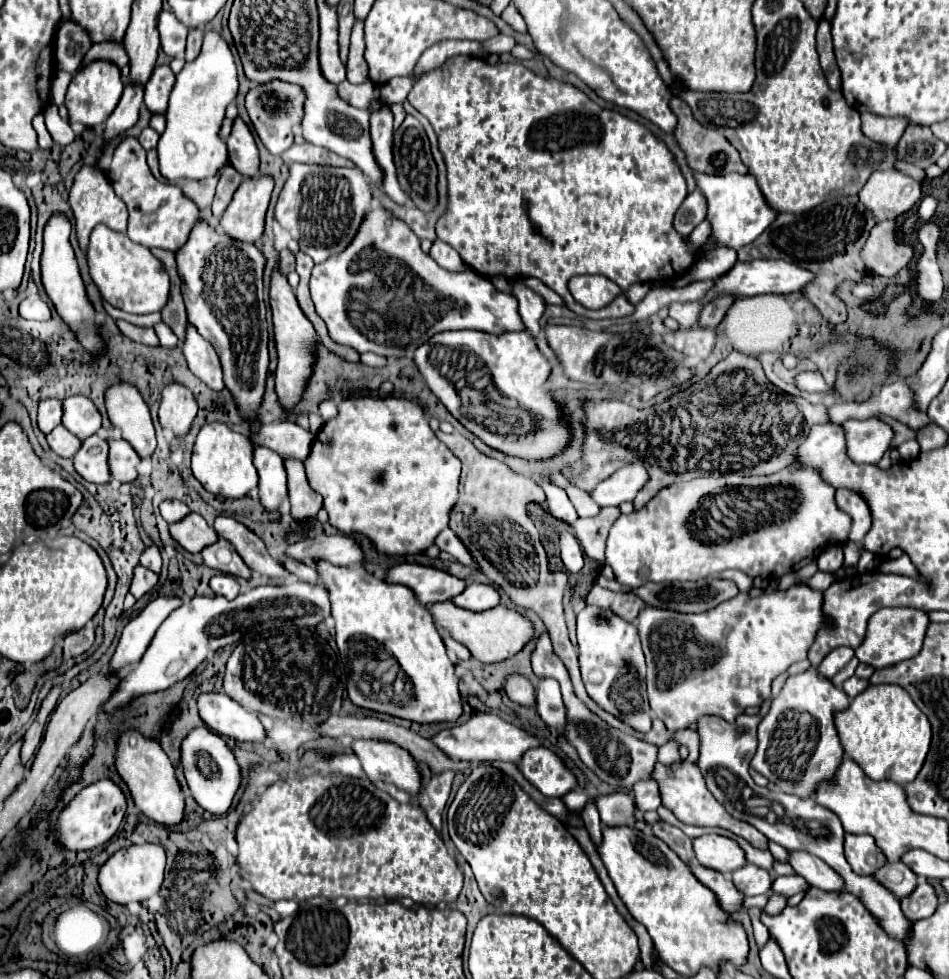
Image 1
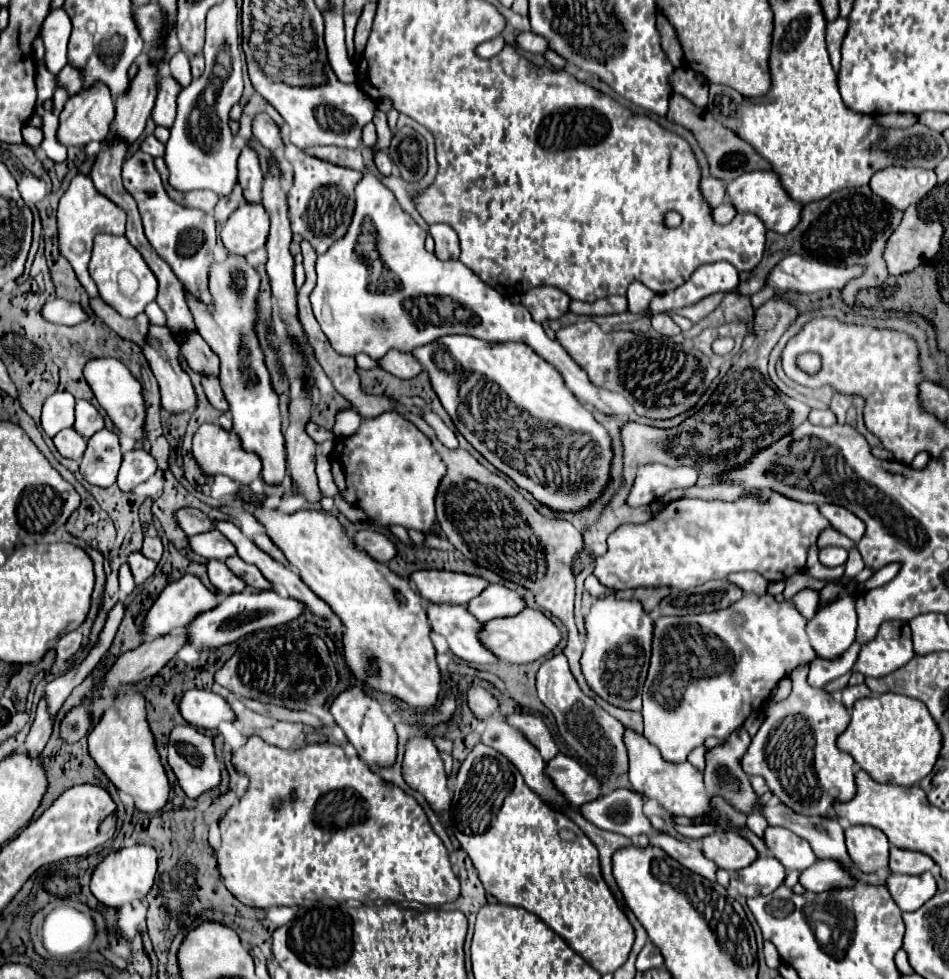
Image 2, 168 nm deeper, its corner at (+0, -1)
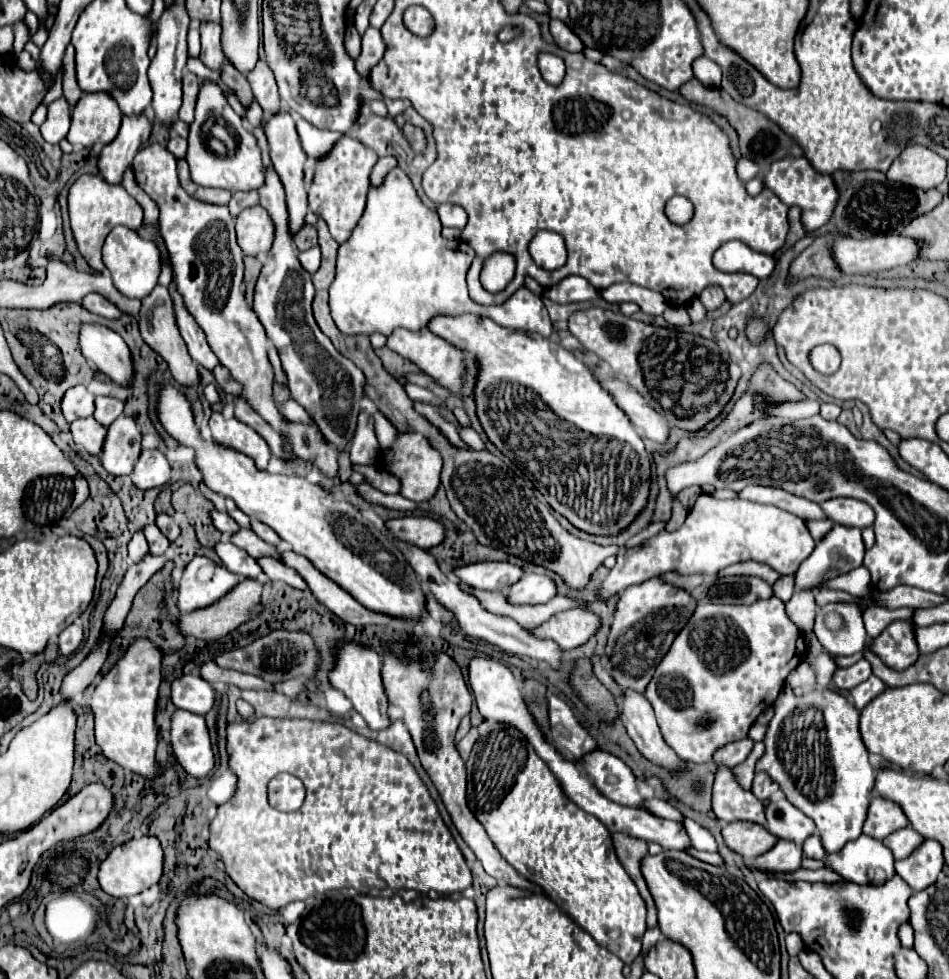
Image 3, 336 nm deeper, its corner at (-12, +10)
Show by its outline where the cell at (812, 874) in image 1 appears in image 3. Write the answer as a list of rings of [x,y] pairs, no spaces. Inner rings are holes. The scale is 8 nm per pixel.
[[[780,790],[764,806],[764,814],[768,832],[778,838],[792,840],[798,846],[802,846],[802,842],[816,832],[812,820],[808,820],[808,816],[804,816],[796,806],[792,806]]]

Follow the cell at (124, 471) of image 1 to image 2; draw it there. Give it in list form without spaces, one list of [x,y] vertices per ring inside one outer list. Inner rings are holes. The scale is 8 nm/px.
[[[144,449],[126,451],[118,473],[118,487],[122,491],[130,491],[138,483],[144,483],[146,479],[150,479],[154,471],[156,471],[156,461]]]

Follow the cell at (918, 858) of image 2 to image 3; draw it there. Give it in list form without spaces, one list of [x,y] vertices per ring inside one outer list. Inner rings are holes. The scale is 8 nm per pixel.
[[[904,828],[904,830],[896,830],[892,832],[892,836],[884,838],[882,842],[892,850],[894,858],[900,860],[900,858],[906,858],[908,854],[914,852],[914,848],[918,848],[922,844],[922,836],[918,832],[914,832],[912,828]]]

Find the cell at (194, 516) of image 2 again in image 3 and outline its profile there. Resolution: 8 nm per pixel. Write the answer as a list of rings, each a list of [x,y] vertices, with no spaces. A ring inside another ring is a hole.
[[[212,512],[212,522],[214,522],[214,526],[222,532],[222,534],[226,534],[226,536],[232,536],[232,534],[236,534],[238,530],[240,530],[240,526],[228,516],[228,514],[222,514],[222,512]]]

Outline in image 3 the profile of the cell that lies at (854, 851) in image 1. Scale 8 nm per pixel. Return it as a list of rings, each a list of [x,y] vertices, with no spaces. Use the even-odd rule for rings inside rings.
[[[872,796],[868,818],[864,822],[864,834],[876,840],[884,840],[888,834],[906,826],[908,818],[904,816],[904,810],[896,802],[884,800],[882,796]]]

